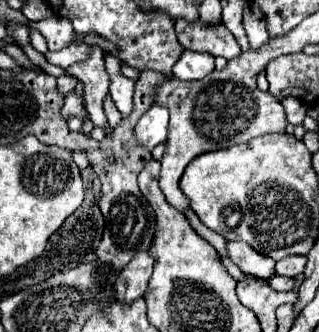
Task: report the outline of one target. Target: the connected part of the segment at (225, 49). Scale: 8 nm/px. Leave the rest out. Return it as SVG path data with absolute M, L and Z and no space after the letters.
M186 20L176 22L176 34L178 42L186 50L196 52L208 52L212 56L222 56L226 60L234 60L242 50L236 38L226 30L226 26L220 28L208 28L206 24L188 24Z

